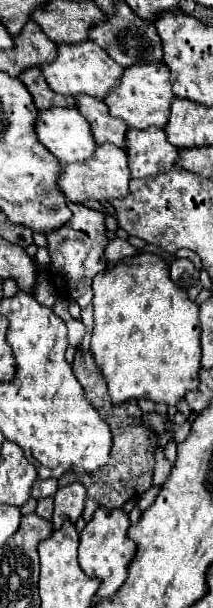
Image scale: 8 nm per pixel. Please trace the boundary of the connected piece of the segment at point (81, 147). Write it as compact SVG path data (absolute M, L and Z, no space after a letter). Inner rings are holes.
M75 109L39 111L35 131L39 141L59 159L61 165L83 163L93 157L97 141L89 121Z

